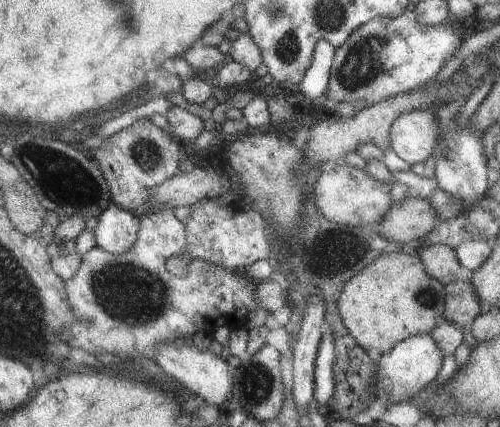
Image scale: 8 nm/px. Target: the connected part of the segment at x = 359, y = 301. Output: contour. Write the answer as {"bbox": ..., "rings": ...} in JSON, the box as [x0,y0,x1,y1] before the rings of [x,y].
{"bbox":[337,244,461,354],"rings":[[[433,244],[426,247],[419,256],[413,254],[406,254],[403,252],[391,252],[384,253],[379,257],[376,257],[373,261],[370,261],[366,266],[362,267],[362,270],[354,275],[349,281],[344,283],[343,289],[340,291],[340,296],[337,298],[338,312],[345,324],[345,327],[349,330],[349,333],[355,338],[355,341],[366,350],[378,349],[381,354],[389,352],[398,343],[401,343],[404,339],[414,335],[430,334],[437,324],[443,319],[444,305],[446,298],[446,285],[455,280],[455,273],[461,269],[458,257],[455,250],[452,247],[443,244]]]}

